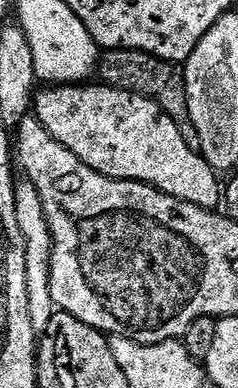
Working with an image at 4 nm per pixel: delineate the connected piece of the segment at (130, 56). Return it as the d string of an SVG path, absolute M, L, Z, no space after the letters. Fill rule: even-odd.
M104 50L97 68L97 75L98 78L103 78L100 80L108 87L115 87L119 91L129 91L132 95L140 95L161 105L161 109L165 113L169 113L169 117L173 117L173 121L181 129L181 137L185 137L187 144L198 148L199 138L197 129L189 117L185 77L180 64L158 59L144 51Z

